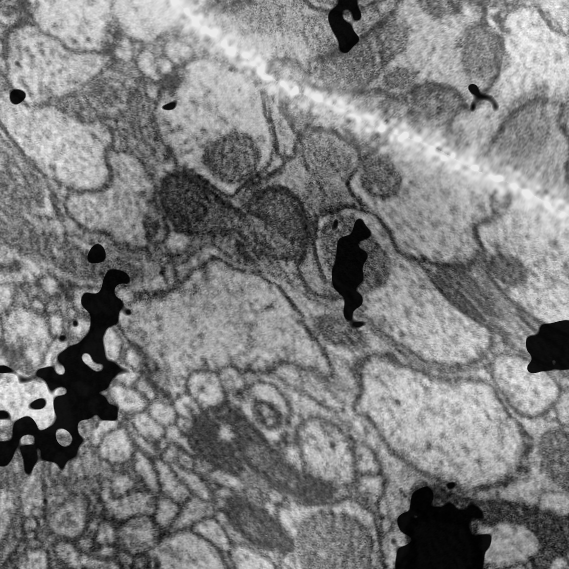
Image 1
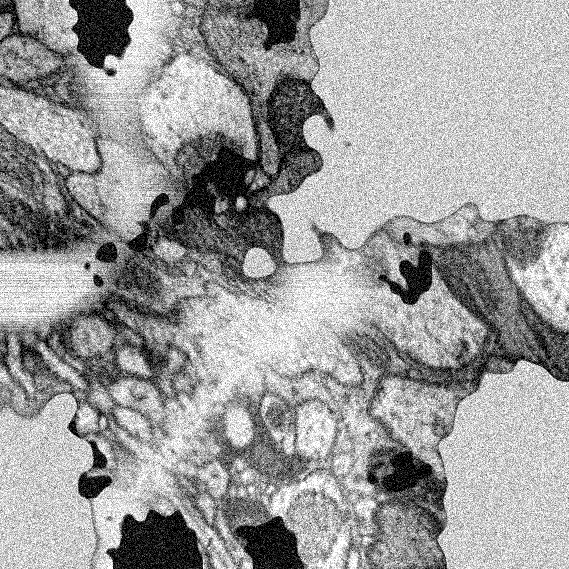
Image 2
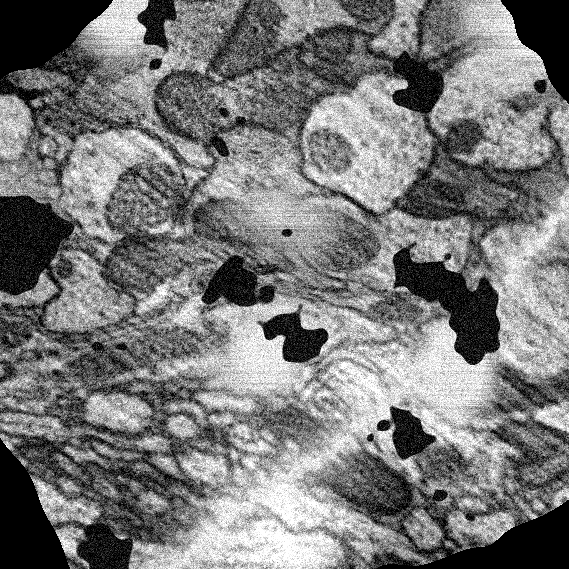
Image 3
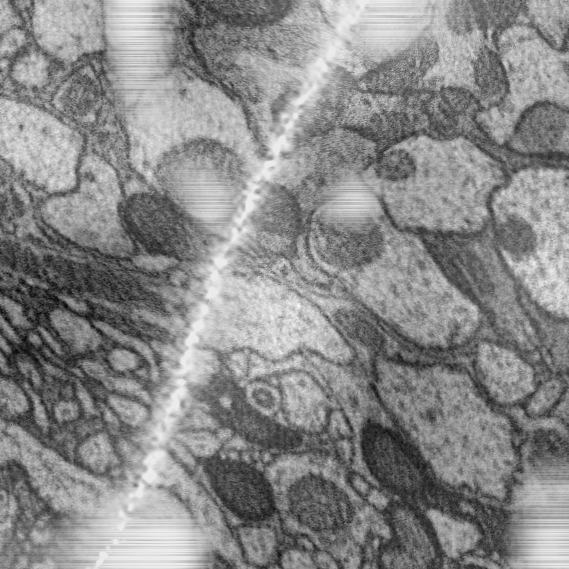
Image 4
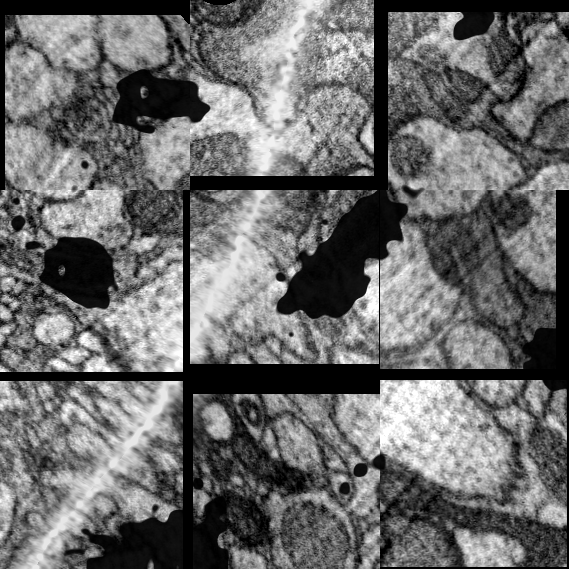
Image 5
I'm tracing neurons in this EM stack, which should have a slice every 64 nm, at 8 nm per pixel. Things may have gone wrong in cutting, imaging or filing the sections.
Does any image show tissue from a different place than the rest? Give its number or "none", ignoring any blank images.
none

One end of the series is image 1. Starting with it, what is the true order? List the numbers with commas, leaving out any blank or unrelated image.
1, 5, 2, 4, 3

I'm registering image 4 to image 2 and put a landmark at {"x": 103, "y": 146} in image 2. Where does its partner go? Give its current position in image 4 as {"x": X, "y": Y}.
{"x": 85, "y": 163}

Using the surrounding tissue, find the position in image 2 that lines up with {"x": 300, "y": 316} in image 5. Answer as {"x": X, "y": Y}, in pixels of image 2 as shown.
{"x": 335, "y": 342}

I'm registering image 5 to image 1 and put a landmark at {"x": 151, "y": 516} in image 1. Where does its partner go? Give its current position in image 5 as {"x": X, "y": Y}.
{"x": 149, "y": 491}

